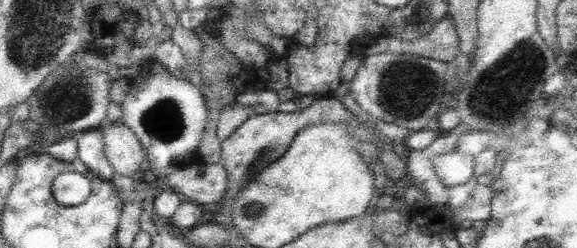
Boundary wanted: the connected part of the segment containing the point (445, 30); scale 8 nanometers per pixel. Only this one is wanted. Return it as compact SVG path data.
M445 17L433 23L429 33L419 34L412 40L381 35L362 55L370 56L389 50L394 54L413 53L451 64L458 54L459 45L456 27L453 21Z

